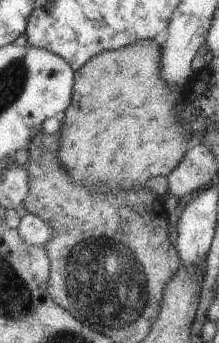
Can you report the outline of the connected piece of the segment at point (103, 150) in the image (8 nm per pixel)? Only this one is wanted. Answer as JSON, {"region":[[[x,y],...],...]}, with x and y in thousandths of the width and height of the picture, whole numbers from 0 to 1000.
{"region":[[[635,117],[598,131],[557,137],[539,146],[475,149],[425,163],[370,201],[338,210],[338,251],[333,277],[320,309],[279,332],[274,350],[283,356],[265,385],[269,429],[265,429],[265,466],[283,490],[329,516],[347,536],[406,545],[452,545],[461,563],[507,566],[516,548],[575,557],[598,566],[607,554],[639,554],[667,545],[680,522],[717,513],[767,513],[808,478],[836,464],[845,443],[872,429],[881,394],[868,388],[858,367],[813,347],[813,332],[795,324],[813,306],[831,306],[826,257],[813,248],[772,248],[731,222],[731,172],[735,140],[708,117]]]}

